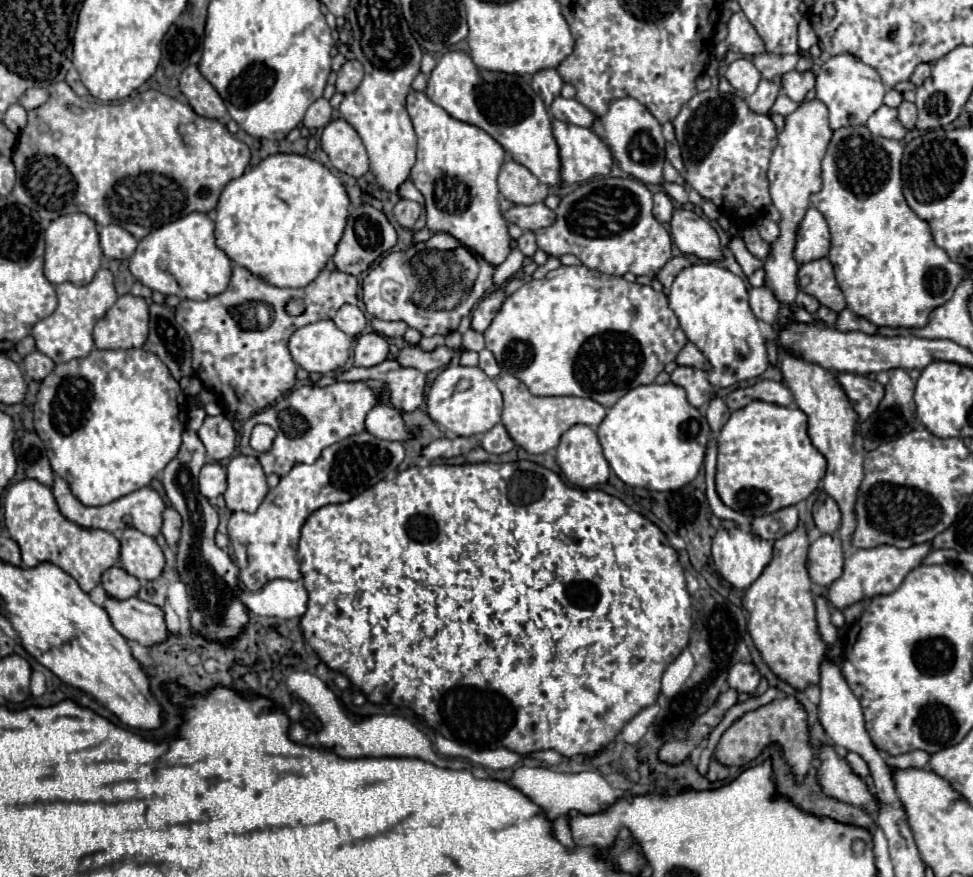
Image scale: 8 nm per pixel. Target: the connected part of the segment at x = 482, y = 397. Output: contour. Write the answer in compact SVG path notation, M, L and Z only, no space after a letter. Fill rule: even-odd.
M448 366L442 370L430 386L426 404L430 418L454 436L474 436L488 432L494 424L500 422L502 414L502 394L496 382L476 366Z

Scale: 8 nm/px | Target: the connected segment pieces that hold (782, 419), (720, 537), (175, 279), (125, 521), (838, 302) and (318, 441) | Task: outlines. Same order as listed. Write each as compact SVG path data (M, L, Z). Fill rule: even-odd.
M754 400L748 406L732 412L718 436L716 492L722 502L744 516L758 518L806 500L826 474L826 458L812 446L806 430L806 414L800 408L784 408L778 404Z
M730 528L730 530L718 530L714 540L712 540L712 558L716 564L716 570L720 576L730 582L734 588L746 590L770 564L772 560L772 544L766 540L760 540L752 532L744 532L740 528Z
M192 212L176 222L170 222L162 228L158 228L156 232L150 232L148 236L144 236L144 240L138 242L136 252L130 258L130 272L134 274L136 280L140 280L144 286L148 286L150 290L162 292L164 296L174 294L178 298L190 298L190 300L206 300L210 296L216 296L220 292L224 292L224 288L228 286L230 274L232 274L232 262L230 258L214 244L214 222L200 212Z
M54 476L54 486L52 486L52 494L54 494L54 500L62 512L64 518L68 518L70 522L82 526L82 528L100 528L100 530L106 530L106 532L116 532L116 530L122 530L122 528L136 528L140 532L144 532L146 536L156 536L160 532L160 526L162 526L162 510L164 510L164 502L162 498L158 496L156 490L152 488L140 488L136 492L130 492L106 506L98 506L98 508L90 508L90 506L84 506L80 504L68 484L60 478L60 476Z
M820 258L808 264L800 266L800 278L808 276L810 284L804 286L804 292L812 294L820 304L828 306L834 312L842 312L846 308L844 302L844 294L836 284L836 276L834 276L834 266L828 258Z
M336 382L326 388L304 384L292 390L282 400L278 400L274 406L268 406L264 412L256 414L252 420L244 422L240 438L240 454L256 456L266 476L268 474L286 476L296 464L314 464L326 446L336 444L352 434L364 432L366 430L364 418L378 404L380 404L378 394L372 388L368 388L364 382ZM256 424L268 424L278 434L272 450L266 454L252 450L248 444L250 432Z

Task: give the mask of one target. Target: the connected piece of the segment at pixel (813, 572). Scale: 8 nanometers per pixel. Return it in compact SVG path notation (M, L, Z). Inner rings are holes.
M820 536L808 550L808 574L814 584L826 588L842 576L844 552L838 536Z

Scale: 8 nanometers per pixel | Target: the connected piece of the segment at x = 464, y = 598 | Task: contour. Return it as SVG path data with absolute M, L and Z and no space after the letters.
M520 460L520 462L508 462L508 464L492 464L492 462L482 462L482 464L460 464L460 466L452 466L452 464L428 464L424 468L420 466L412 466L404 472L400 472L394 480L382 480L378 484L374 484L372 488L364 490L362 494L354 496L352 500L344 502L344 504L330 504L324 506L320 510L316 510L306 524L302 526L302 538L300 538L300 548L298 548L298 556L302 556L302 578L304 578L304 586L308 590L308 610L300 620L300 628L304 634L304 640L314 648L314 652L318 654L318 658L322 662L326 662L332 670L338 670L340 674L346 674L348 680L358 686L370 702L374 704L394 704L400 708L402 706L410 708L412 712L416 712L418 716L422 716L430 728L434 728L438 734L442 734L448 740L456 740L458 744L464 744L474 750L496 750L496 748L508 748L520 756L528 756L532 752L538 750L556 750L562 756L594 756L596 752L600 752L602 748L606 748L618 734L620 730L646 706L654 704L658 700L660 694L660 678L666 670L666 666L680 656L680 652L688 646L688 636L690 636L690 628L692 628L692 600L690 594L686 590L686 578L684 578L684 570L678 564L678 554L676 550L670 546L668 548L668 538L664 536L664 532L652 524L650 520L646 520L642 514L630 510L622 500L608 496L602 490L580 490L580 488L572 488L566 486L562 482L562 478L558 474L554 474L552 470L538 466L534 462L528 460Z

